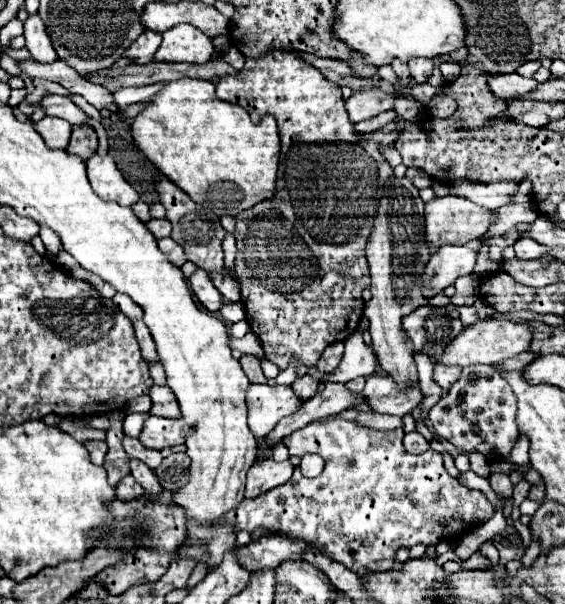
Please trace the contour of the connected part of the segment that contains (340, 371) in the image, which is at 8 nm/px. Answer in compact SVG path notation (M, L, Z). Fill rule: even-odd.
M353 333L345 341L345 353L341 363L331 375L325 375L325 381L335 381L335 383L347 383L355 377L369 377L377 367L377 355L371 349L371 345L365 345L361 333Z

